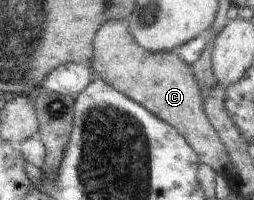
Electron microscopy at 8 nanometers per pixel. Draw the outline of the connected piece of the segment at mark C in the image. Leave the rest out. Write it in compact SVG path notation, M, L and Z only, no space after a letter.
M121 20L105 22L97 32L93 46L91 68L94 74L174 126L197 153L199 164L205 163L223 176L223 169L229 164L230 158L217 131L205 116L202 90L191 66L183 62L173 49L144 50L133 40L129 28Z

